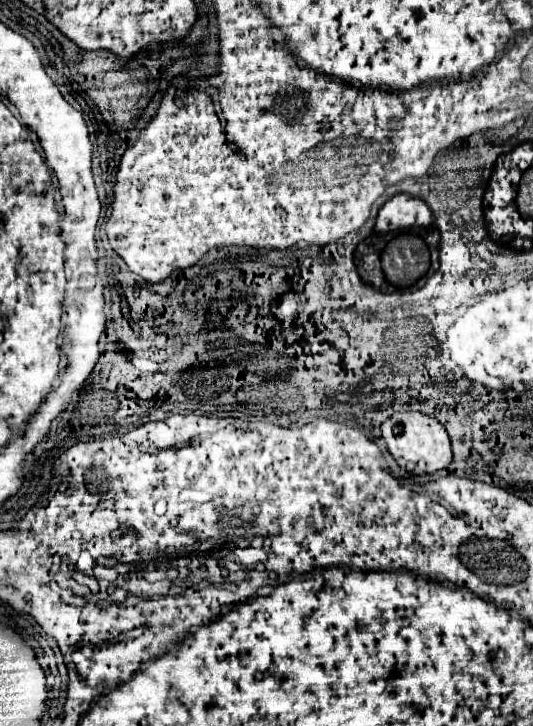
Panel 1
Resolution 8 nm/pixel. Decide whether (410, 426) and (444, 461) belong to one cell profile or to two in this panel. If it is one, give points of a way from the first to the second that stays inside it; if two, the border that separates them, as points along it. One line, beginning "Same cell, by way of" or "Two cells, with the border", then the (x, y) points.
Same cell, by way of (419, 451)

